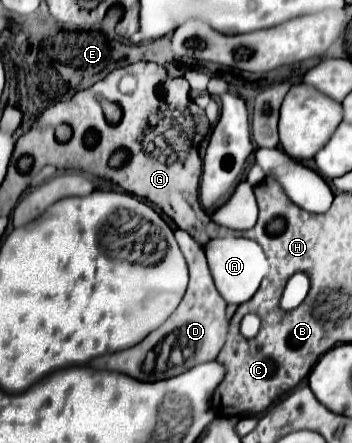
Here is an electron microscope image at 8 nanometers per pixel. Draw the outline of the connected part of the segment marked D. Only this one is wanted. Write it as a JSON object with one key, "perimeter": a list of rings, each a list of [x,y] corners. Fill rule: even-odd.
{"perimeter":[[[176,230],[176,240],[180,244],[182,254],[188,260],[188,266],[190,266],[190,284],[188,284],[184,300],[176,308],[174,316],[170,316],[156,332],[148,334],[140,344],[136,344],[128,350],[104,354],[100,358],[90,360],[88,364],[92,368],[120,372],[120,374],[132,376],[142,382],[158,382],[158,380],[178,376],[178,374],[194,368],[196,364],[210,362],[218,356],[218,352],[226,340],[226,332],[228,332],[228,320],[224,314],[226,302],[214,288],[214,282],[212,282],[212,276],[210,276],[210,270],[206,264],[204,248],[198,242],[194,242],[192,236],[184,230]]]}

